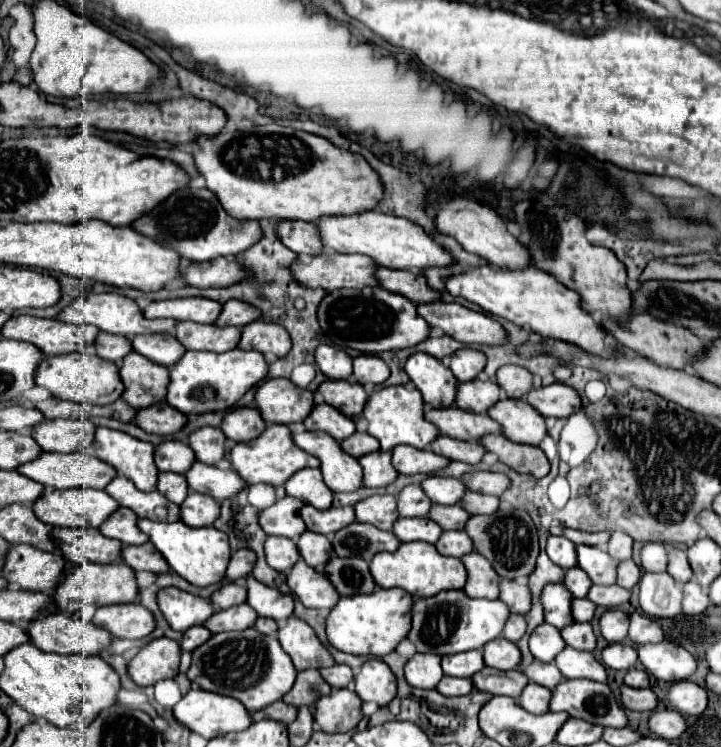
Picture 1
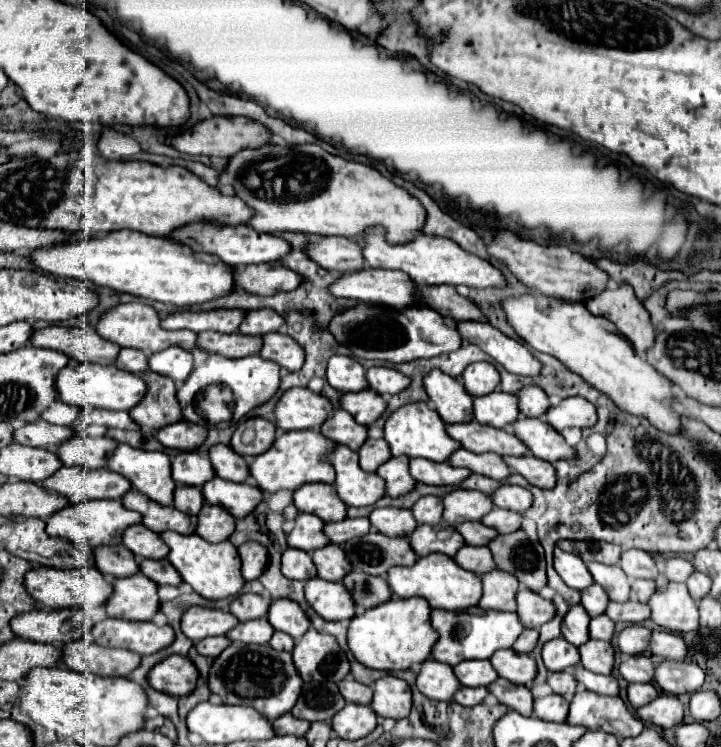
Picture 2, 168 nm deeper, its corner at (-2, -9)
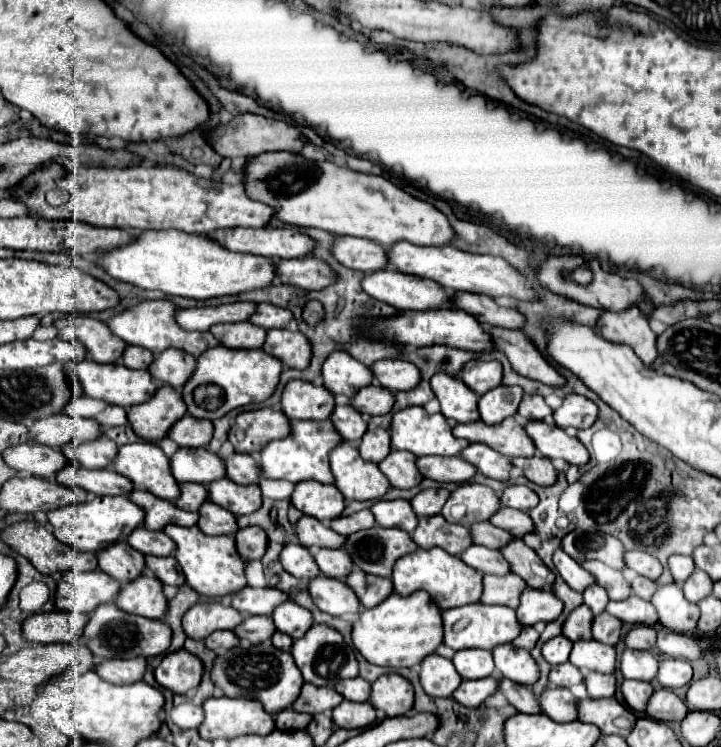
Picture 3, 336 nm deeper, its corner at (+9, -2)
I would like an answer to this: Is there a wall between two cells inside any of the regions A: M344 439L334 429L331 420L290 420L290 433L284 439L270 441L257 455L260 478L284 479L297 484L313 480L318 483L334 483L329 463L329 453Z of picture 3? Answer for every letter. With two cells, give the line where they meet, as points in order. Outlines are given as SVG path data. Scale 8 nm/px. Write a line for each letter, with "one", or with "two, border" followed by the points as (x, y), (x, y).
A: one

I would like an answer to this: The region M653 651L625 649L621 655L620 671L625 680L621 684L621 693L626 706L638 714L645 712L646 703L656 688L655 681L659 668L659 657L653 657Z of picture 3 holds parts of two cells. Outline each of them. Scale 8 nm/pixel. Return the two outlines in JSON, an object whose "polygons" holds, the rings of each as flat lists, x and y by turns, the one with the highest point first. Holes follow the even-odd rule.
{"polygons":[[[625,649,621,655,620,671,629,680,655,681,659,668,659,657,653,657,653,651]],[[625,679,620,687,626,706,638,714,645,712,647,700,656,688,653,682,629,679]]]}

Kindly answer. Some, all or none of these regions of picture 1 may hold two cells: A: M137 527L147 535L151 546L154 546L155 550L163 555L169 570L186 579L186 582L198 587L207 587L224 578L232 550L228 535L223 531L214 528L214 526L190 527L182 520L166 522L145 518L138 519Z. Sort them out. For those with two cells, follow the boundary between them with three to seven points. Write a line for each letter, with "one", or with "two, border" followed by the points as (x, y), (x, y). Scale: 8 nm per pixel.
A: one

